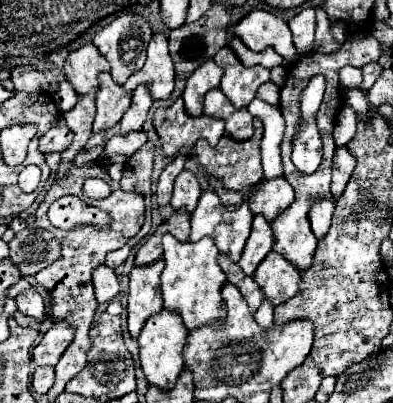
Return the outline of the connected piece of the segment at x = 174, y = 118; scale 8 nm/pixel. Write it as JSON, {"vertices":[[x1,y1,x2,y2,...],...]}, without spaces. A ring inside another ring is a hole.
{"vertices":[[178,97,170,107,154,111,154,129,162,139,162,151,166,157,176,155,184,145,194,145,200,137,208,139,214,147,224,133,224,125,222,119,210,115,186,115,182,97]]}

